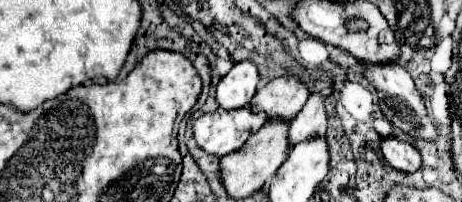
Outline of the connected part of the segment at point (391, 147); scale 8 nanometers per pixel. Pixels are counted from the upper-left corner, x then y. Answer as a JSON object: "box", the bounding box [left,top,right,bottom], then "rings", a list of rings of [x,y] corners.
{"box":[381,138,421,172],"rings":[[[383,138],[381,150],[385,160],[399,172],[417,172],[421,166],[421,154],[407,142],[399,138]]]}

